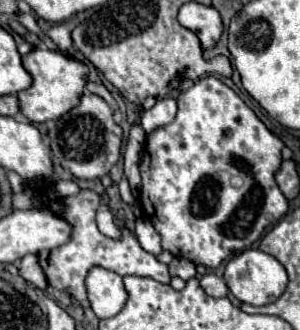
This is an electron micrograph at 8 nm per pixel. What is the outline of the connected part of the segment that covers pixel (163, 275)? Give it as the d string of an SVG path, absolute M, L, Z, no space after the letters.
M83 189L77 195L71 197L61 197L61 199L51 199L45 205L47 211L51 211L53 215L57 215L59 219L65 219L73 231L67 243L63 243L61 247L55 247L47 253L45 259L41 259L43 271L47 275L47 281L51 287L69 293L81 307L89 307L89 299L87 299L87 287L85 287L85 275L89 273L89 267L103 267L109 271L115 271L117 275L125 277L125 275L137 275L137 277L151 277L159 283L169 285L171 277L167 271L167 265L159 263L151 253L143 251L141 245L137 243L135 235L125 233L125 237L121 241L115 241L111 237L105 237L95 223L95 213L99 209L99 193L93 189Z

